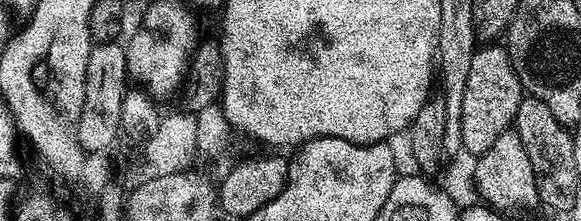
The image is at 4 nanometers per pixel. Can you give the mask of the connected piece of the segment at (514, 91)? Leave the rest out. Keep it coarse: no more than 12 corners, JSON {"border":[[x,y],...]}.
{"border":[[480,46],[461,97],[462,150],[514,124],[523,86],[506,46]]}

